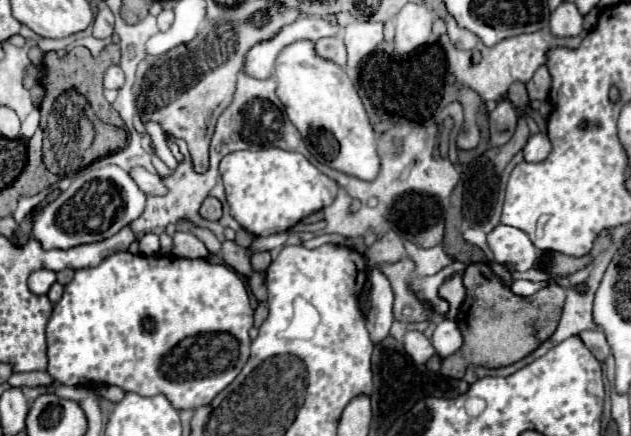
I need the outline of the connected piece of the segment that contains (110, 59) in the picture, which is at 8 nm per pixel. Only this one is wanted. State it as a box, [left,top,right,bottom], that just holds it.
[40,44,124,128]

